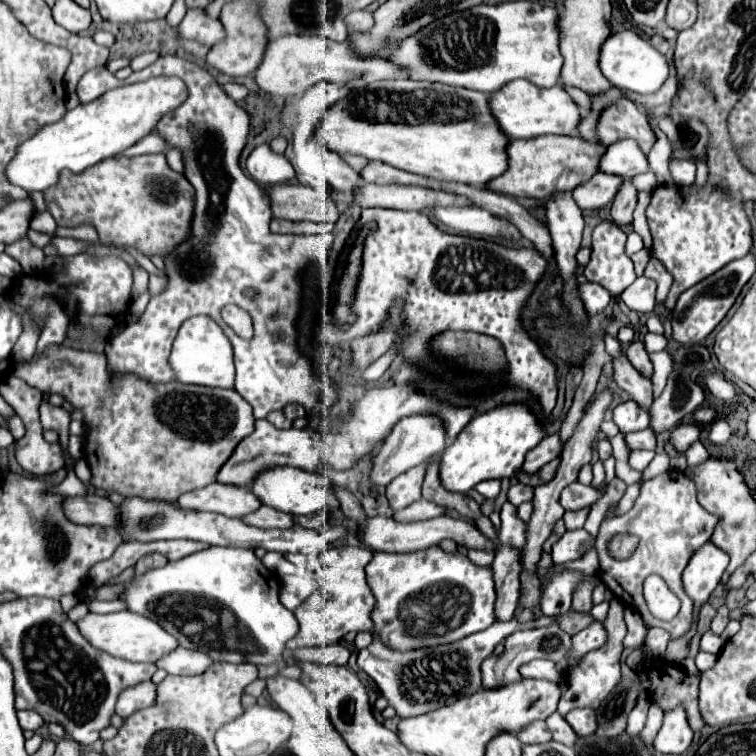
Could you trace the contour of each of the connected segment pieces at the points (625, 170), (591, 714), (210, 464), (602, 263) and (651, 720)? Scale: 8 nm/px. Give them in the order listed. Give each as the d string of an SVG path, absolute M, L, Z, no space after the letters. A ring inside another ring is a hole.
M619 140L611 144L601 158L601 172L617 174L623 178L633 178L637 174L643 174L649 170L647 156L637 148L633 140Z
M583 708L583 710L573 710L565 714L567 722L573 726L573 730L579 736L589 736L591 732L597 730L597 712L591 708Z
M55 346L45 356L35 356L29 364L13 364L15 376L23 378L29 386L43 394L59 394L73 408L83 412L85 420L85 444L83 458L91 468L91 486L117 492L123 496L157 498L175 502L181 494L211 484L219 468L227 462L235 446L253 432L253 410L235 390L187 386L181 382L153 384L135 374L113 374L107 368L105 354L83 352L67 346Z
M601 222L593 230L591 260L585 278L605 286L611 294L621 294L637 278L631 258L625 256L625 232L613 222Z
M659 704L651 706L651 708L649 708L649 714L647 714L645 728L643 728L643 732L641 732L643 740L647 740L647 744L651 744L651 742L655 740L659 728L661 728L661 720L663 720L663 710L659 708Z

